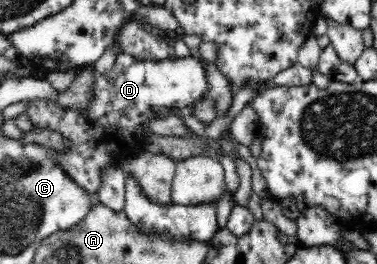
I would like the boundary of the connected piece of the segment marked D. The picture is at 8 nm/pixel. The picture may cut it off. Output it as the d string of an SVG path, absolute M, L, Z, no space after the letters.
M120 52L111 70L96 73L91 84L93 97L85 107L65 109L52 99L35 99L25 102L23 111L31 122L31 131L49 129L68 140L61 151L43 144L39 146L43 146L65 174L90 196L101 189L104 171L137 151L143 139L151 135L149 124L163 118L157 113L158 109L164 107L171 111L186 107L199 97L205 97L207 92L203 64L191 56L151 62Z

